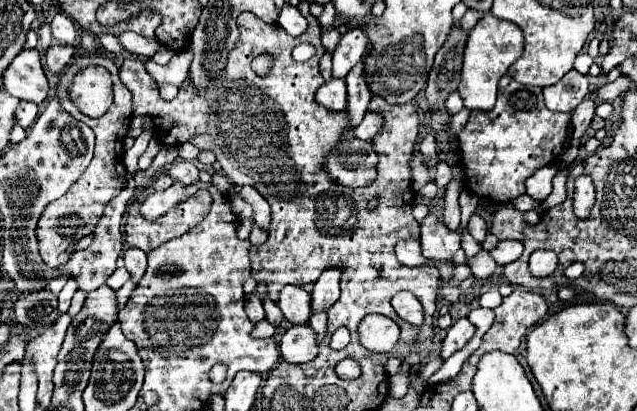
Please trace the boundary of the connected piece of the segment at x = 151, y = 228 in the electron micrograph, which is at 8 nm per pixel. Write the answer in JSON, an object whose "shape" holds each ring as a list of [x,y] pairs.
{"shape":[[[206,189],[198,190],[188,201],[182,202],[171,208],[166,215],[158,217],[156,221],[146,221],[140,211],[128,211],[126,213],[126,243],[130,247],[140,247],[142,251],[156,249],[158,245],[179,237],[199,224],[208,214],[212,203],[212,197]]]}

